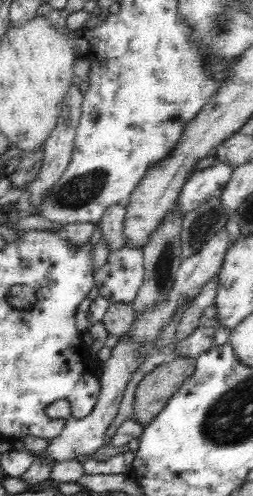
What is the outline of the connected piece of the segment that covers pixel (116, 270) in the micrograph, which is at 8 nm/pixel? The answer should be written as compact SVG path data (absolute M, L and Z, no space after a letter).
M124 246L112 251L107 261L95 271L95 284L99 288L99 294L106 297L110 302L132 303L142 286L145 275L142 248L130 248Z

